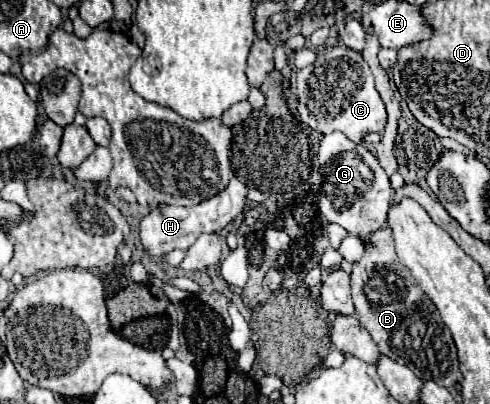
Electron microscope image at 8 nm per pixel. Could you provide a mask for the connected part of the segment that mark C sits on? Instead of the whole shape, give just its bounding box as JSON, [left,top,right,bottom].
[296,44,386,144]

